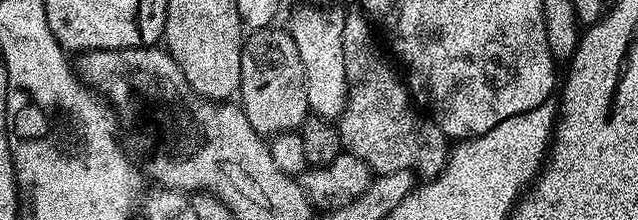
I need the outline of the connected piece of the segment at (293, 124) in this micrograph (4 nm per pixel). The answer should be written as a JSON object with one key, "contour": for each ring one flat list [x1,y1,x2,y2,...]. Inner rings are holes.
{"contour":[[275,28,254,30,244,40,241,51,241,83,237,97,241,102,245,119,249,119,249,127,253,127,253,131,260,133,264,139,274,139,281,133,302,130,303,122,309,116,307,92,305,91,305,63,301,63,297,43,293,43,290,32,286,28]]}

